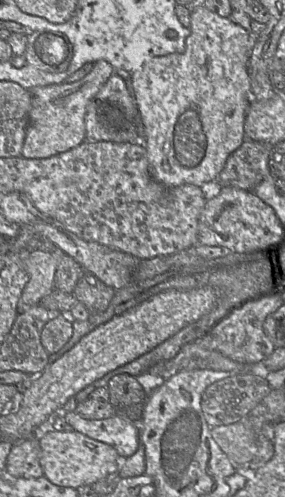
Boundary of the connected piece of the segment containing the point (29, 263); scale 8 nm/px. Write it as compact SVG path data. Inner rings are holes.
M33 250L22 255L22 262L29 279L19 300L18 313L39 304L41 299L55 288L54 277L57 267L54 256L48 250Z

